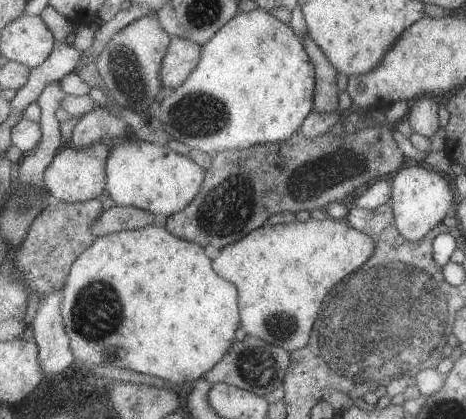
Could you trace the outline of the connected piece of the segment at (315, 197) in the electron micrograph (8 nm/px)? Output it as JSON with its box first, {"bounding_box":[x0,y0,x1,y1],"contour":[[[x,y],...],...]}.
{"bounding_box":[166,123,407,250],"contour":[[[370,123],[368,128],[359,130],[357,134],[345,132],[343,136],[338,136],[330,132],[312,139],[298,131],[280,142],[219,152],[205,172],[205,182],[196,198],[179,213],[167,216],[166,228],[175,237],[201,244],[204,248],[212,245],[222,250],[244,238],[250,231],[264,226],[272,215],[326,209],[332,202],[344,200],[372,178],[396,174],[402,169],[407,156],[402,153],[389,129],[385,124]]]}

